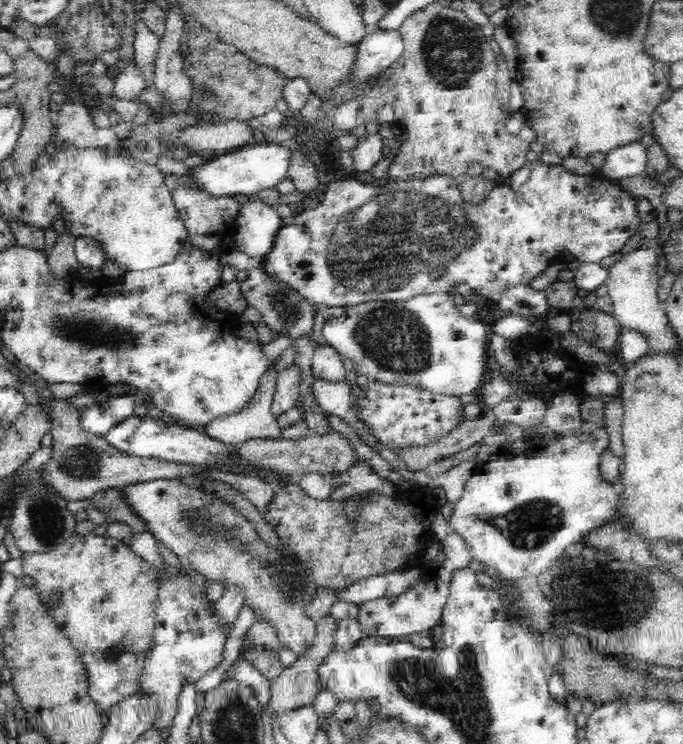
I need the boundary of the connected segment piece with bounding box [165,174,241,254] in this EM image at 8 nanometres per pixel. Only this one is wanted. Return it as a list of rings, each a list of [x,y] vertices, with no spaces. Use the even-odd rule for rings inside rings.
[[[184,174],[165,175],[166,185],[172,193],[172,199],[178,215],[182,218],[188,231],[187,240],[194,247],[208,251],[210,254],[222,254],[236,249],[233,234],[236,231],[236,218],[241,205],[233,196],[212,196],[197,184],[194,176]]]

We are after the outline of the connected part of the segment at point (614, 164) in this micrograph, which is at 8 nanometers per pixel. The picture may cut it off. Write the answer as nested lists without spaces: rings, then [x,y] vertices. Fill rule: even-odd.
[[[640,141],[613,149],[600,169],[602,176],[617,182],[628,176],[644,175],[648,162],[647,148]]]

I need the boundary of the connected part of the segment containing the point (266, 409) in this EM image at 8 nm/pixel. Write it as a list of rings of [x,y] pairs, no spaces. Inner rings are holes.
[[[272,360],[267,371],[262,375],[257,388],[256,394],[248,400],[248,403],[240,410],[240,412],[226,413],[225,416],[213,417],[212,420],[206,423],[206,428],[201,434],[207,436],[215,442],[228,443],[238,445],[245,440],[254,438],[273,438],[283,439],[280,435],[280,426],[278,421],[274,419],[270,408],[272,406],[272,398],[276,388],[278,371],[276,371],[276,363],[279,360]]]

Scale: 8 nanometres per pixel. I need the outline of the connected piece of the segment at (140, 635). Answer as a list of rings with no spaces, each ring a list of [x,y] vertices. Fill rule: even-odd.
[[[94,533],[83,536],[74,534],[62,544],[55,546],[52,552],[24,552],[20,560],[24,575],[34,580],[34,587],[45,608],[48,608],[52,594],[60,592],[58,606],[49,610],[50,617],[68,640],[69,646],[76,648],[80,653],[80,662],[84,663],[85,668],[85,682],[89,688],[88,695],[98,703],[106,724],[111,706],[126,700],[132,694],[138,694],[137,678],[140,677],[145,653],[149,650],[149,642],[153,636],[153,602],[156,602],[158,594],[156,583],[150,577],[148,564],[132,551],[128,543],[106,533],[102,536]]]

